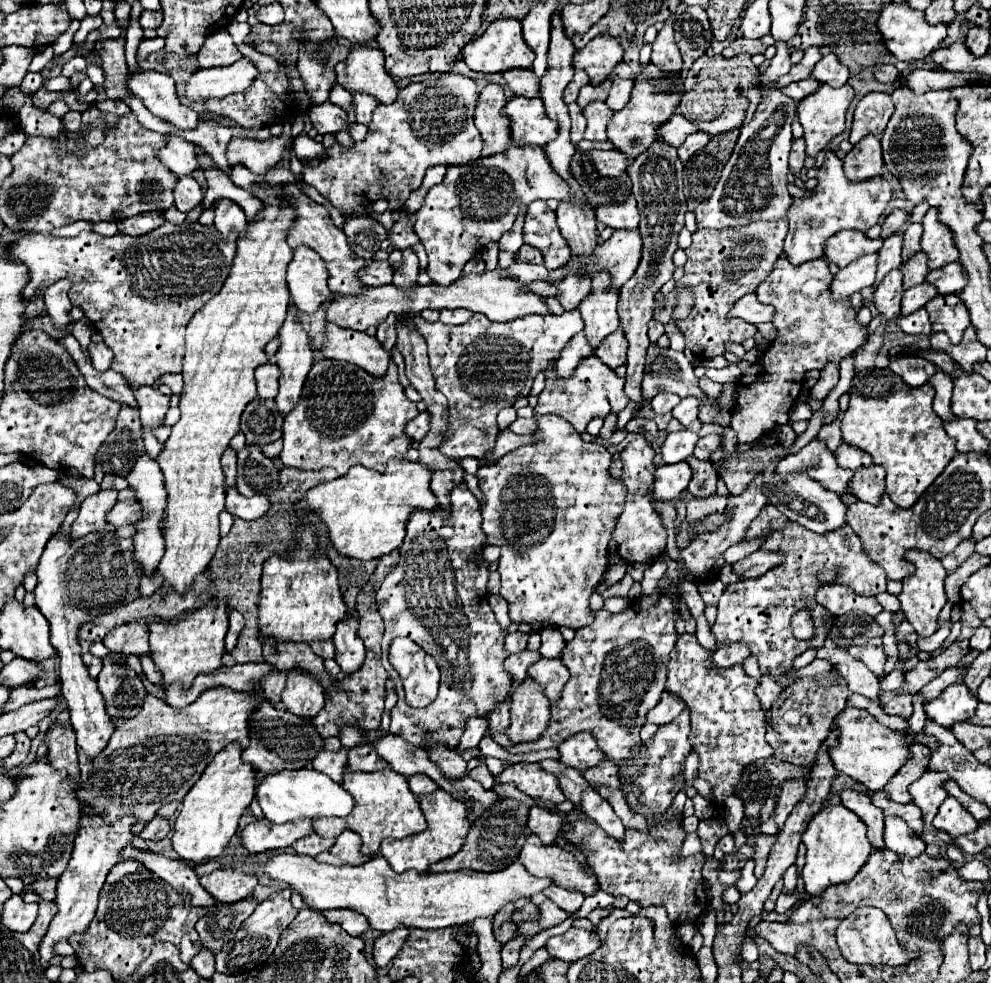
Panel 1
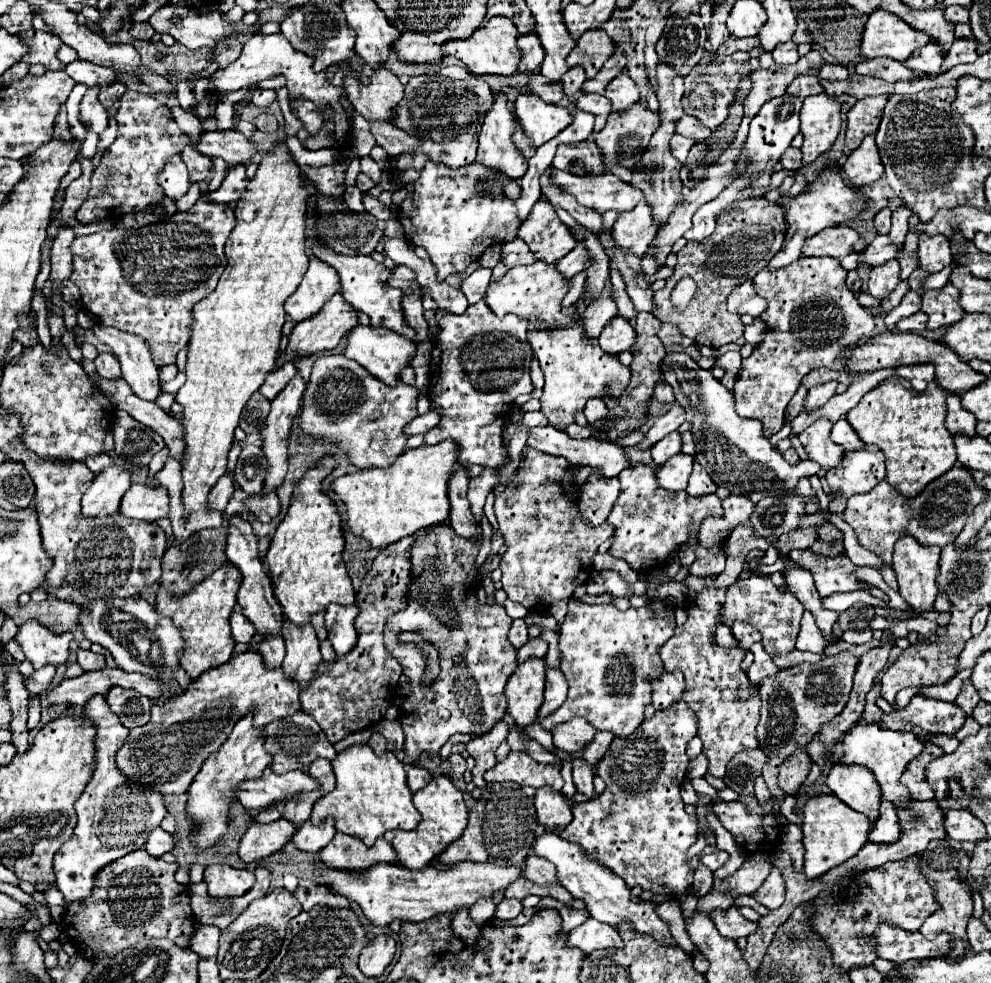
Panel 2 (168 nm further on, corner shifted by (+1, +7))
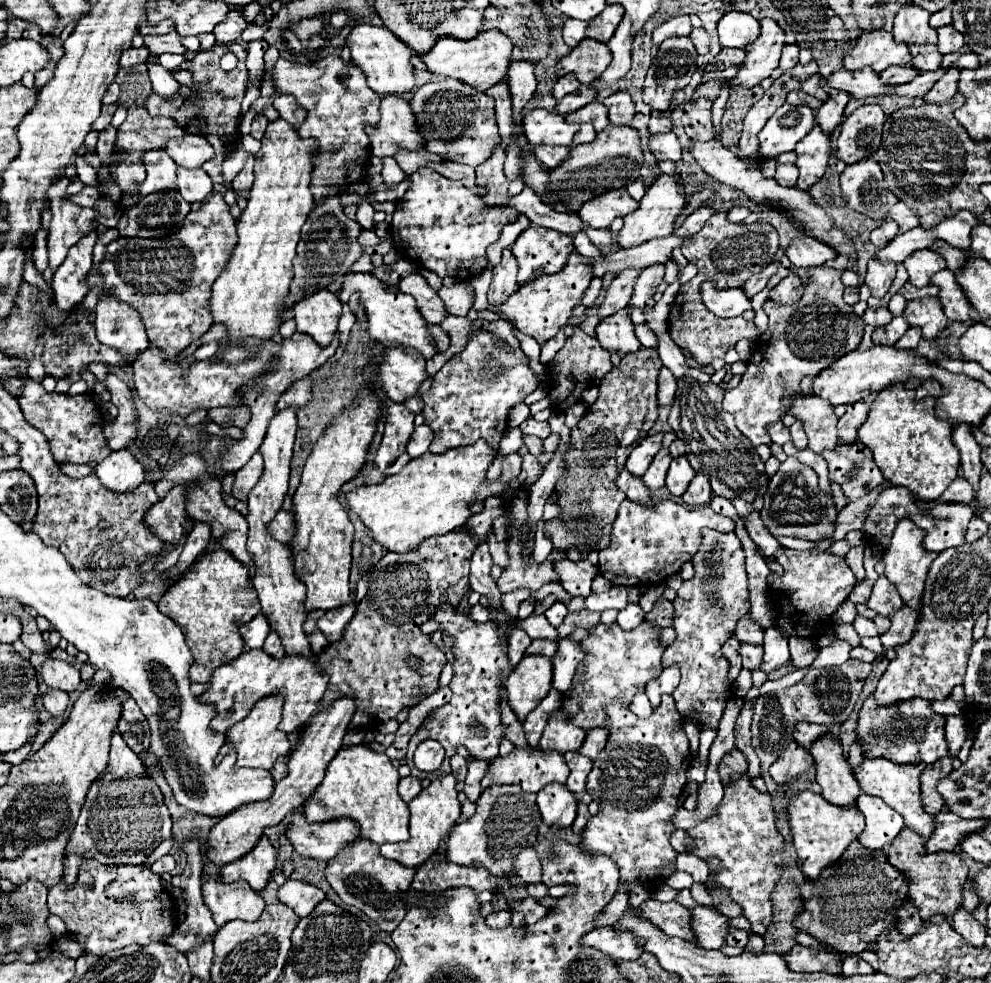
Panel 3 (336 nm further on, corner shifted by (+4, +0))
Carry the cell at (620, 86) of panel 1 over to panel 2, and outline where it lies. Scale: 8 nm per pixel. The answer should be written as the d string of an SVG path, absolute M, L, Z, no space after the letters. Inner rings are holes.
M621 73L607 85L605 97L611 99L613 111L627 111L631 105L639 103L639 89L631 77Z

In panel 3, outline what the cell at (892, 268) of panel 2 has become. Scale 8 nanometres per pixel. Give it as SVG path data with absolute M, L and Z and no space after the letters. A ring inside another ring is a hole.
M870 260L866 276L864 276L864 284L870 288L872 296L884 298L890 290L890 284L892 284L894 276L896 276L896 264L894 262Z

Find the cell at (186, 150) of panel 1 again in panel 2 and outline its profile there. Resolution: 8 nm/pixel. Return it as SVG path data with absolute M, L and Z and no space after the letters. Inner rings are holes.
M187 145L183 149L181 157L183 157L183 161L185 161L187 169L189 169L189 181L191 183L199 183L199 181L205 181L209 177L209 173L211 173L211 159L201 155L201 153L197 153L193 149L193 145Z

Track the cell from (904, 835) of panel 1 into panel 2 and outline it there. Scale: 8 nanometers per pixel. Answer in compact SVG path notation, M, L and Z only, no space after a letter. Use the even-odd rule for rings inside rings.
M881 799L881 807L879 807L879 815L877 821L873 823L867 841L871 843L895 843L899 839L901 827L899 827L899 819L897 819L897 807L891 801Z

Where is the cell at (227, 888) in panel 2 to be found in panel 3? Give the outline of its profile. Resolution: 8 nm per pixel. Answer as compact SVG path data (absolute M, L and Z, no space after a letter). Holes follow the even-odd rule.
M204 880L202 884L204 904L214 916L218 926L224 926L230 920L248 920L254 922L260 918L264 910L264 900L260 892L252 892L250 884L244 880L236 880L234 884L226 884L222 880Z

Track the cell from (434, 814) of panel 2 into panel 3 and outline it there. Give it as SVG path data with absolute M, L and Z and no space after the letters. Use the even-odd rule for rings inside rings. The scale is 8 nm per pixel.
M444 774L436 778L428 788L424 788L410 804L408 804L412 816L410 816L410 840L398 842L398 844L382 844L380 854L384 858L392 858L408 868L418 868L422 862L426 862L440 846L444 838L452 832L456 820L460 818L460 802L458 802L458 790L456 790L456 778L452 774Z

